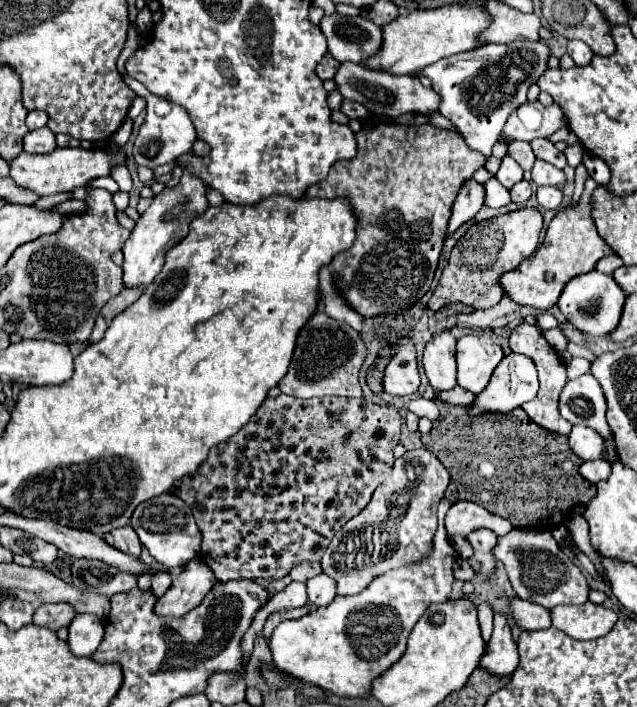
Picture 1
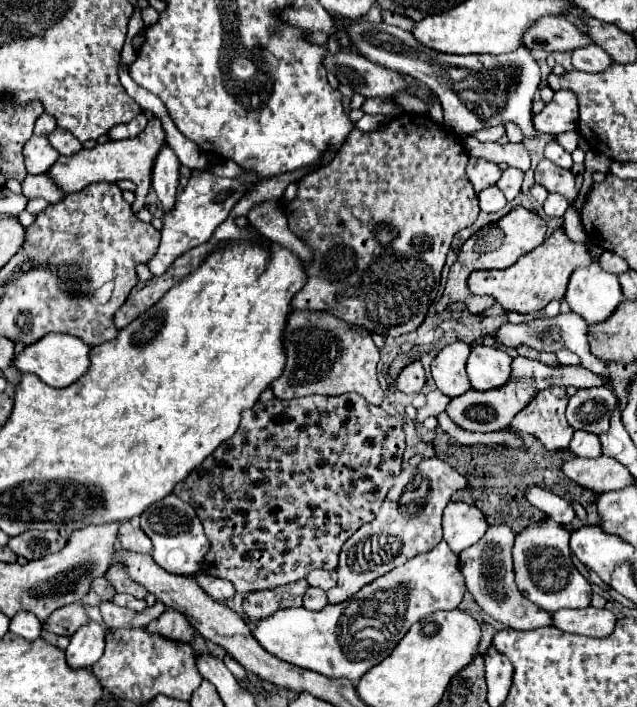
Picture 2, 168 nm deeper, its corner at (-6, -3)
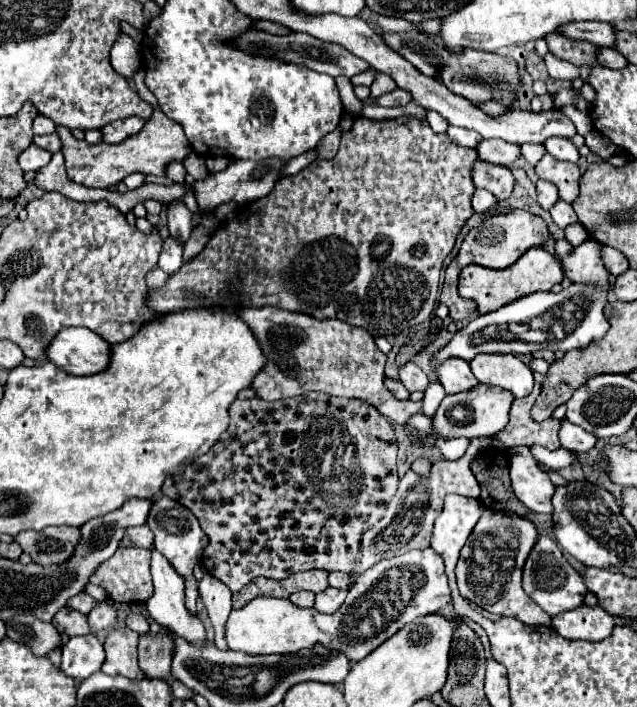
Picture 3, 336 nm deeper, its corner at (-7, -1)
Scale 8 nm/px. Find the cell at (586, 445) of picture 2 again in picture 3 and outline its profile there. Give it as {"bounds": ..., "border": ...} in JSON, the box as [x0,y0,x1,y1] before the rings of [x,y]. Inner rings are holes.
{"bounds":[559,420,597,452],"border":[[[563,420],[563,426],[559,430],[559,440],[563,448],[573,452],[589,452],[597,444],[595,434],[589,434],[581,426],[575,426],[567,420]]]}

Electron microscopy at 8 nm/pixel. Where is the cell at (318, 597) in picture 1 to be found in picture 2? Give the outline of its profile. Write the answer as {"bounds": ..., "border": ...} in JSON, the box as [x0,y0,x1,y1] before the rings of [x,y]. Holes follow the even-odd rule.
{"bounds":[302,588,326,610],"border":[[[310,588],[302,598],[302,606],[308,610],[322,610],[326,606],[326,592],[320,588]]]}

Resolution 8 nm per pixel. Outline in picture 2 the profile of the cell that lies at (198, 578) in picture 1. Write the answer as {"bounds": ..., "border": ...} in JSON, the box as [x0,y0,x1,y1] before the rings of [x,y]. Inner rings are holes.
{"bounds":[148,608,194,642],"border":[[[166,608],[164,614],[160,614],[154,622],[148,624],[150,634],[160,634],[166,636],[168,640],[178,640],[178,642],[190,642],[194,636],[194,628],[190,622],[186,622],[182,612]]]}

